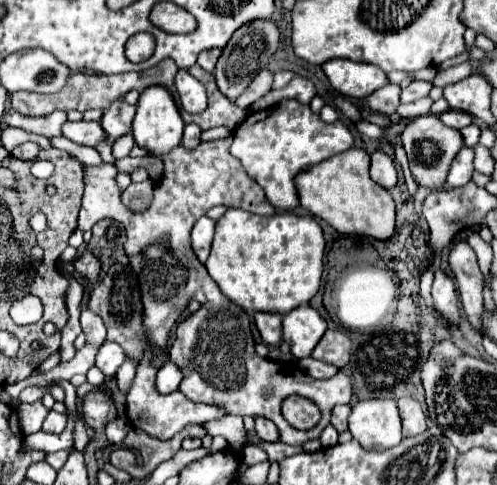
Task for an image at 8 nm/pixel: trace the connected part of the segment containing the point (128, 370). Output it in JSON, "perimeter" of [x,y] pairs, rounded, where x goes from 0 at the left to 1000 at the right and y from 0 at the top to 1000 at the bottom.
{"perimeter":[[[254,740],[254,744],[249,744],[249,753],[245,753],[245,757],[237,761],[237,769],[233,769],[233,790],[237,790],[237,802],[241,802],[249,814],[258,810],[262,794],[266,794],[270,769],[274,769],[274,748],[270,748],[270,744],[262,744],[262,740]]]}

